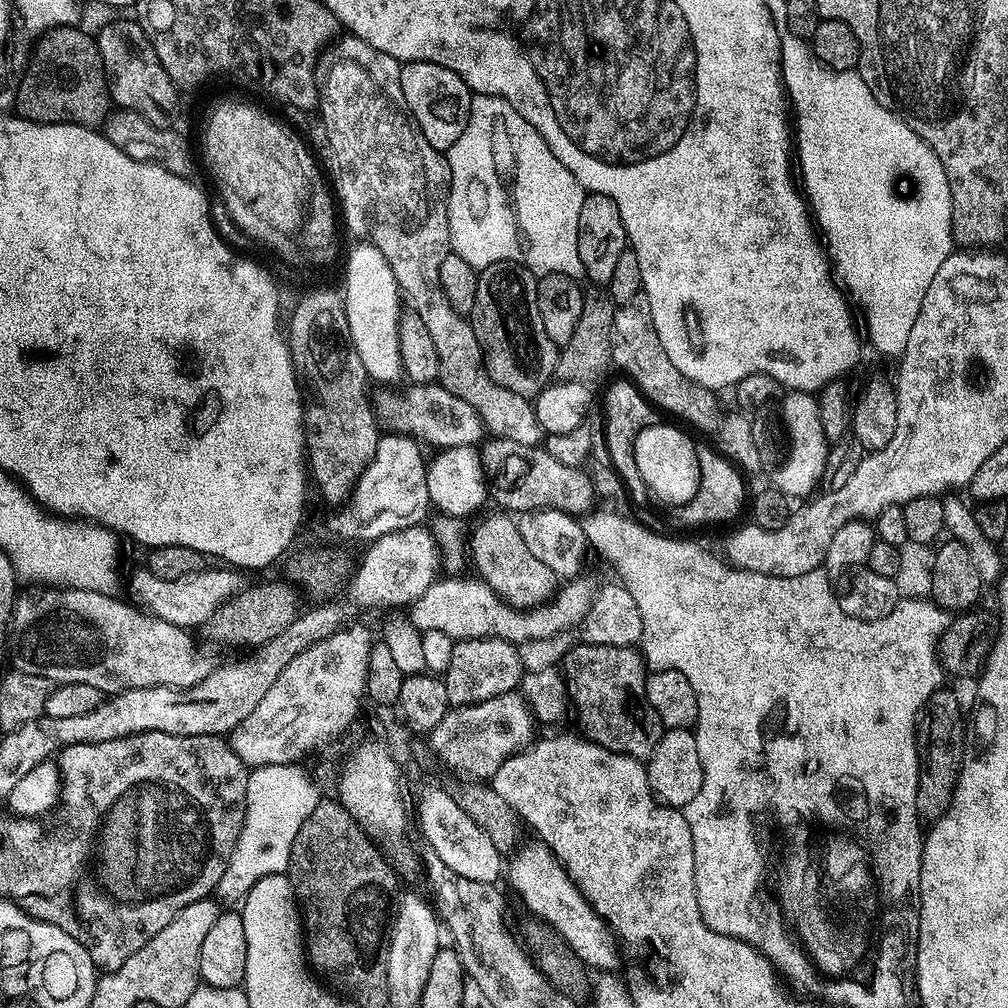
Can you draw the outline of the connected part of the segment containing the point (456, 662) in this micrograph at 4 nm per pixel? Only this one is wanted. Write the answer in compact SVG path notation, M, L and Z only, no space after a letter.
M502 638L455 641L454 654L450 654L450 666L442 673L449 705L477 704L498 694L517 691L522 675L520 652L517 645Z

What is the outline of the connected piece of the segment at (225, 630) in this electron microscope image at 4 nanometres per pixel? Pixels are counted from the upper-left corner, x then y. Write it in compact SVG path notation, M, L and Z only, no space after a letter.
M276 580L273 584L264 584L261 588L249 587L243 591L212 617L210 629L212 628L213 638L225 640L228 644L254 644L254 646L261 646L278 638L278 634L282 634L282 630L286 630L302 611L300 596L295 592L297 589L291 583L288 584Z

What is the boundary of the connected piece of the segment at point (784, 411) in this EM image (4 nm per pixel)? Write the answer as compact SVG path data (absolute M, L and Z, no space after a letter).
M789 391L787 395L779 401L779 404L781 403L780 416L784 419L784 428L788 431L788 453L785 454L784 461L773 470L770 484L786 497L808 498L817 491L822 470L826 466L830 442L822 430L817 397L810 392Z

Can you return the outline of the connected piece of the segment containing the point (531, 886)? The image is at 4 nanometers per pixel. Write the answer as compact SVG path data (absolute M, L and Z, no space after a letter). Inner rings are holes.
M537 846L532 856L524 856L512 866L512 886L537 919L544 919L574 950L574 954L592 970L612 970L621 953L618 941L606 921L597 916L592 905L576 889L560 861L543 846ZM616 948L617 952L616 953Z

